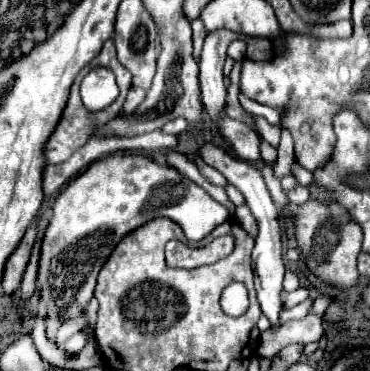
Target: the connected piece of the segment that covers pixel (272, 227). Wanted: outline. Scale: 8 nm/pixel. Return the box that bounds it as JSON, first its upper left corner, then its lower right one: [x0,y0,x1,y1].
[200,143,284,331]

